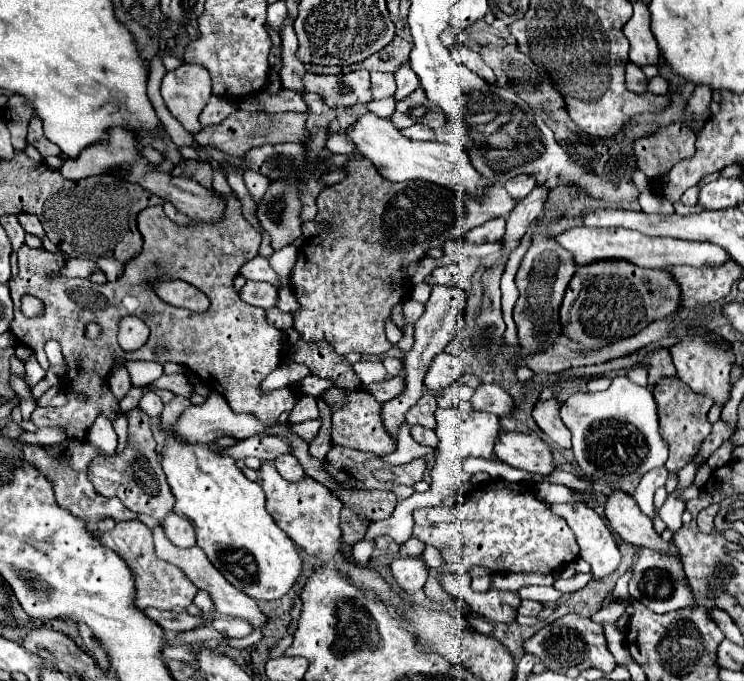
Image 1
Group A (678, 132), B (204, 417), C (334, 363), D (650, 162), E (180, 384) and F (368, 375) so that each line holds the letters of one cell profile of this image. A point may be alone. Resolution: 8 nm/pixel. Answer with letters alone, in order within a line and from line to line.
A D
B
C
E
F

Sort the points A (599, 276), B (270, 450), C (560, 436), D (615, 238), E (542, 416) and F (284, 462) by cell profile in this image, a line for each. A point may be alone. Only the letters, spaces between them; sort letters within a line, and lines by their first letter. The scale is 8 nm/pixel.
A
B
C E
D
F

